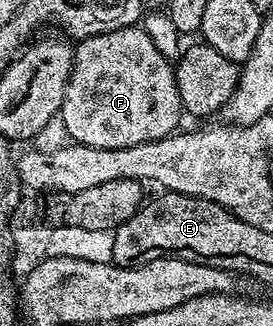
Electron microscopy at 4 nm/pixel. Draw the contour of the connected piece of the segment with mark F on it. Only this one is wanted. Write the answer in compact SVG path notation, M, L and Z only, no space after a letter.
M142 26L113 29L113 33L101 33L78 40L75 64L58 114L58 118L63 119L68 140L97 149L125 149L176 134L180 126L179 118L184 118L184 115L172 60L165 58L161 49L153 45L149 33Z

